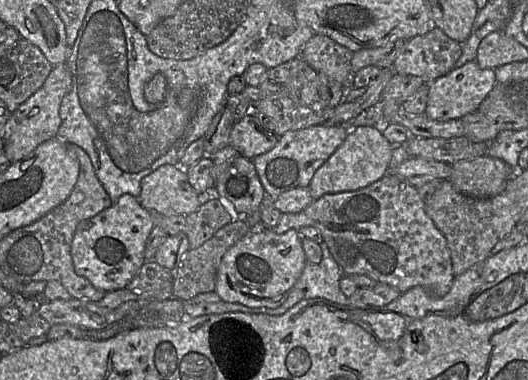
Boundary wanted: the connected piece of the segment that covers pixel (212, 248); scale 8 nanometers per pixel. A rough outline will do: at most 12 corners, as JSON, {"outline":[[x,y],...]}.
{"outline":[[244,217],[190,249],[174,270],[173,297],[215,291],[224,255],[251,230]]}

